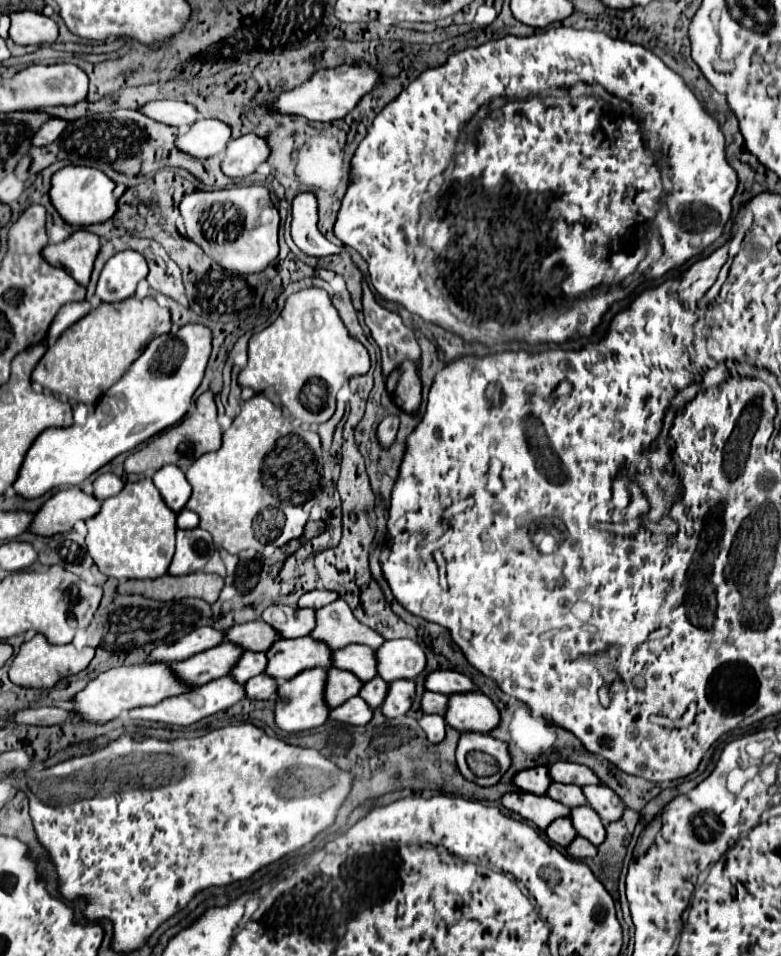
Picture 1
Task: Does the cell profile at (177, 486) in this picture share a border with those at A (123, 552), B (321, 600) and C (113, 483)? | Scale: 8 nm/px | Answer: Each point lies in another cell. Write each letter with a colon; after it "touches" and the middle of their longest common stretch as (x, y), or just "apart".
A: touches (161, 495)
B: apart
C: apart

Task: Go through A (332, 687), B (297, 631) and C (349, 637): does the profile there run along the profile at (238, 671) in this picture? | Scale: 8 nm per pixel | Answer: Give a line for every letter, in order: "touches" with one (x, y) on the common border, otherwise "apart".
A: apart
B: apart
C: apart

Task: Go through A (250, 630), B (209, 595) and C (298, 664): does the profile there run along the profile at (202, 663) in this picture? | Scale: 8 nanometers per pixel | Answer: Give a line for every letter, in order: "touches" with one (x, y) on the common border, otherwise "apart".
A: touches (234, 644)
B: apart
C: apart

